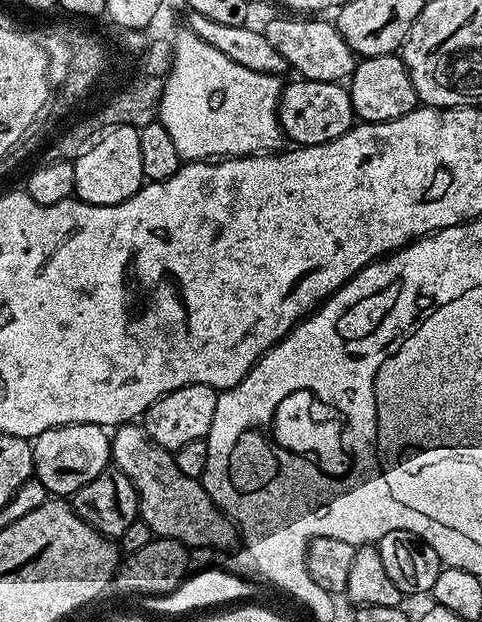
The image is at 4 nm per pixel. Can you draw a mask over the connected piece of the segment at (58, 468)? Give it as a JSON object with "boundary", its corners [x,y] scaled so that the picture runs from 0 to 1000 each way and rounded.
{"boundary":[[[137,682],[93,691],[64,715],[73,744],[71,770],[122,801],[156,796],[176,775],[193,775],[232,744],[230,701],[212,682]]]}

